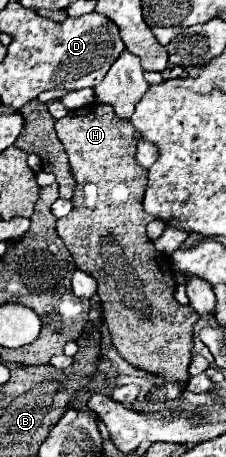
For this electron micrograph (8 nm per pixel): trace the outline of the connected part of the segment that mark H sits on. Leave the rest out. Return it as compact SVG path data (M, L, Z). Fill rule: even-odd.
M92 104L88 108L80 108L78 112L70 112L68 116L56 122L56 134L70 158L72 176L76 180L76 190L72 196L72 212L56 222L56 232L62 238L64 246L72 254L76 266L96 278L98 282L98 298L102 302L102 318L110 330L112 344L120 352L124 360L130 364L144 368L150 374L158 374L166 378L164 386L152 390L152 402L166 402L180 398L190 374L190 348L192 348L192 328L200 318L196 310L188 306L180 306L174 300L176 282L172 278L170 260L154 248L154 242L146 236L146 224L154 218L144 212L142 200L146 192L148 170L140 168L136 162L136 136L134 126L128 120L116 118L112 106L108 104Z

